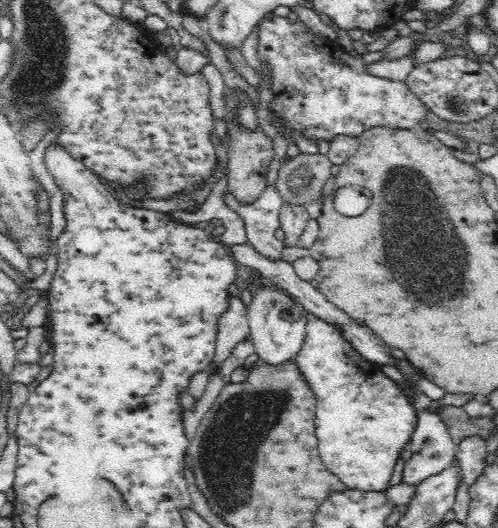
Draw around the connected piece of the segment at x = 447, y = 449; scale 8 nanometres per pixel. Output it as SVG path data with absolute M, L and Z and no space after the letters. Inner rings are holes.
M429 410L417 414L414 433L405 447L405 455L410 454L410 457L406 457L408 461L404 463L404 483L413 489L418 489L426 479L438 477L448 469L457 467L460 470L460 463L458 463L459 443L454 441L446 424L434 411Z

